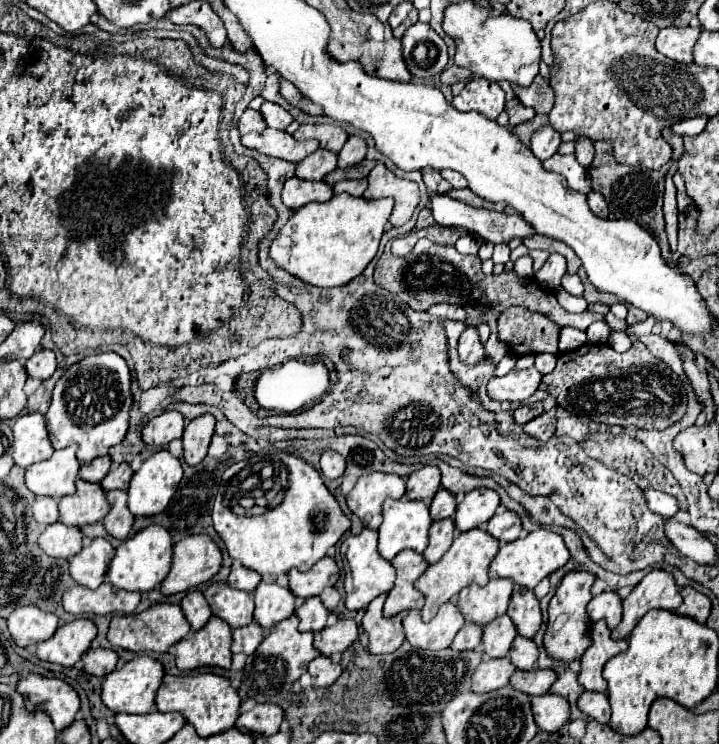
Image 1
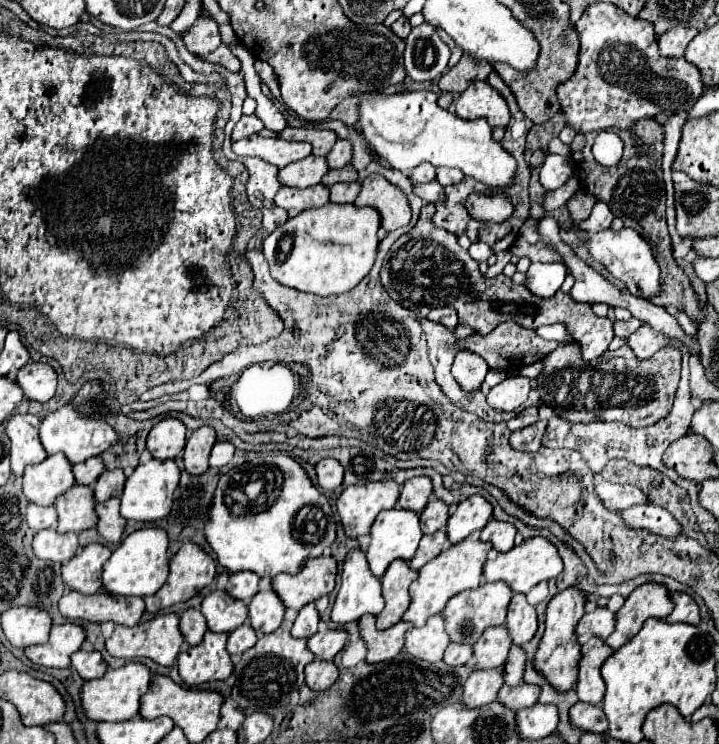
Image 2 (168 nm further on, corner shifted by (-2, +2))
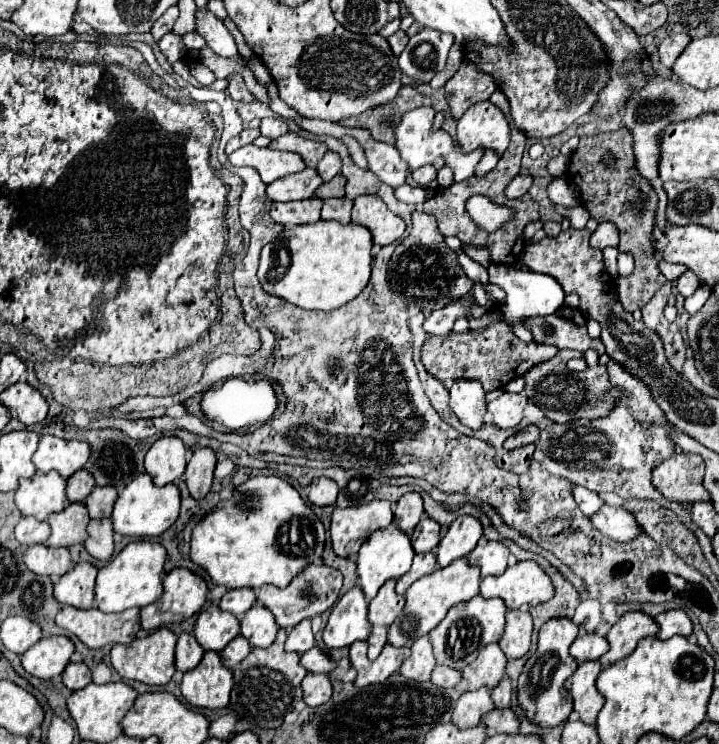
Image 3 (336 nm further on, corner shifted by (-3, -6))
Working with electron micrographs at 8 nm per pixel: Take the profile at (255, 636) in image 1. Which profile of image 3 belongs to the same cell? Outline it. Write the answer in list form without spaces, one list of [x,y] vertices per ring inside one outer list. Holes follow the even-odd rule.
[[[237,636],[235,640],[231,640],[231,644],[227,644],[227,648],[223,648],[223,652],[221,652],[219,656],[221,656],[223,664],[225,664],[229,670],[233,670],[249,652],[251,652],[249,642],[247,642],[243,636]]]

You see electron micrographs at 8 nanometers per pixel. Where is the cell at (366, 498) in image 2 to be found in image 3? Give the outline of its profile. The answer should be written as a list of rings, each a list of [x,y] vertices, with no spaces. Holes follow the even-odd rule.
[[[373,500],[363,506],[335,508],[331,516],[331,546],[341,558],[353,558],[359,544],[379,528],[393,522],[393,510],[387,500]]]

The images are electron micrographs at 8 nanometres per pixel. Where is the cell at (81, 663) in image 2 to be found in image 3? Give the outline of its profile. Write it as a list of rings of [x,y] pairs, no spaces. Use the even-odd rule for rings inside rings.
[[[83,662],[69,664],[69,666],[63,670],[63,684],[65,684],[69,690],[81,690],[83,686],[91,684],[91,670],[89,670]]]

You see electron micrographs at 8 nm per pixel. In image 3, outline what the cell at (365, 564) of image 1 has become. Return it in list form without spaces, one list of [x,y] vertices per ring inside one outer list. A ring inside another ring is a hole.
[[[351,588],[331,610],[323,630],[323,642],[329,648],[345,648],[357,640],[367,640],[371,626],[367,622],[369,600],[361,588]]]

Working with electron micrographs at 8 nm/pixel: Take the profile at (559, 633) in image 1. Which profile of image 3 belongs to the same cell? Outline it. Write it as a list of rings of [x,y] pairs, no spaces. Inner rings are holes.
[[[553,618],[543,628],[539,630],[539,642],[537,642],[537,652],[525,662],[523,672],[517,682],[517,704],[523,708],[525,716],[541,726],[541,728],[553,728],[563,724],[569,714],[573,712],[571,708],[571,696],[563,688],[565,680],[577,670],[575,658],[571,660],[569,646],[577,638],[579,626],[575,626],[569,618]]]

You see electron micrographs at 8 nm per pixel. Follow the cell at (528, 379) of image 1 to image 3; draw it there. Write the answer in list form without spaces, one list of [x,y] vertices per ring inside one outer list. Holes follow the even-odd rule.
[[[503,392],[497,400],[487,404],[487,410],[493,418],[493,424],[503,430],[515,428],[523,418],[523,408],[527,404],[527,398],[523,394],[509,394]]]

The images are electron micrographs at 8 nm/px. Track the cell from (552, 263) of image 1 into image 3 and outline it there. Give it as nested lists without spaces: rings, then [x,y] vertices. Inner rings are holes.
[[[489,264],[489,282],[491,284],[497,284],[505,290],[505,298],[503,302],[499,304],[499,312],[501,312],[501,318],[503,322],[507,322],[507,326],[515,332],[515,336],[519,336],[523,342],[531,342],[531,334],[527,328],[523,328],[523,322],[531,316],[547,316],[547,314],[553,314],[557,312],[561,306],[563,306],[563,298],[565,298],[565,292],[563,288],[547,274],[537,274],[537,272],[523,272],[523,270],[517,270],[513,266],[505,266],[505,264]]]

